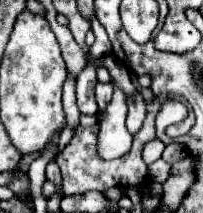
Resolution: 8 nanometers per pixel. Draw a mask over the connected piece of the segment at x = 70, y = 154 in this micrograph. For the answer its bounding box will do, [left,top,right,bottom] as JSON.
[55,96,165,196]

